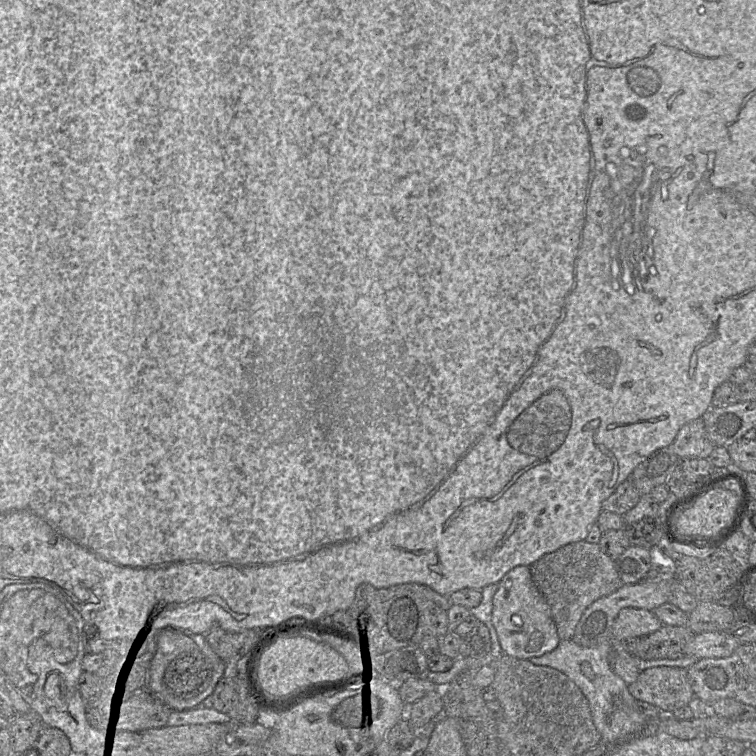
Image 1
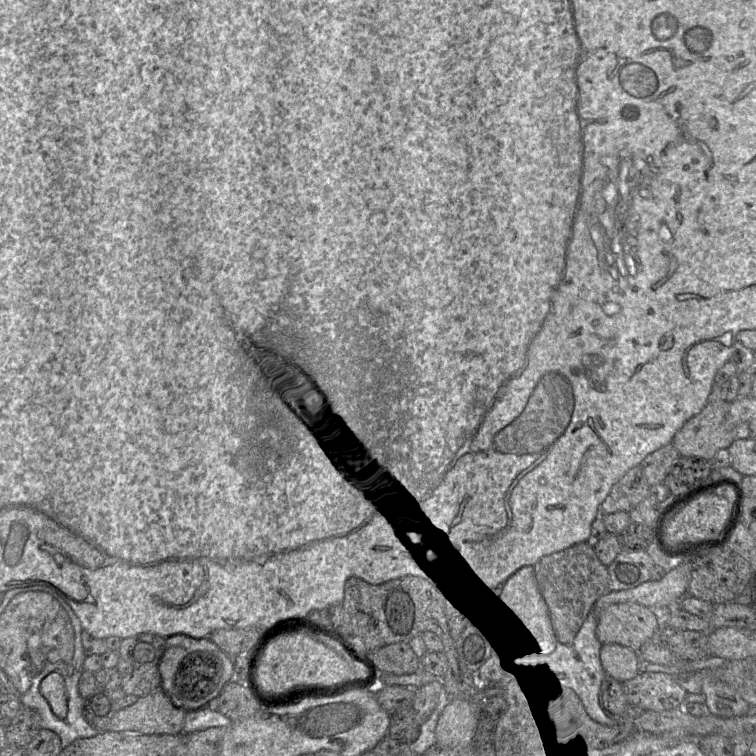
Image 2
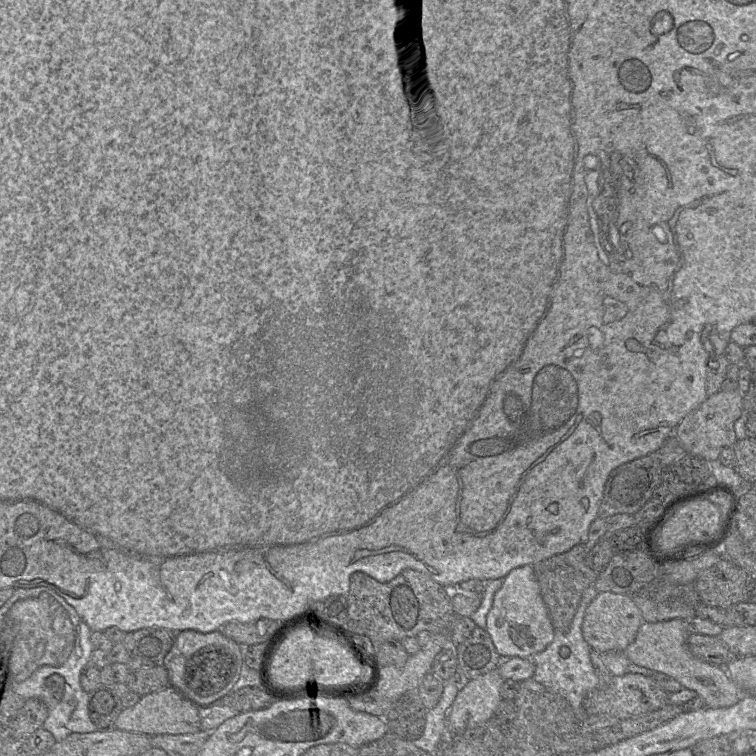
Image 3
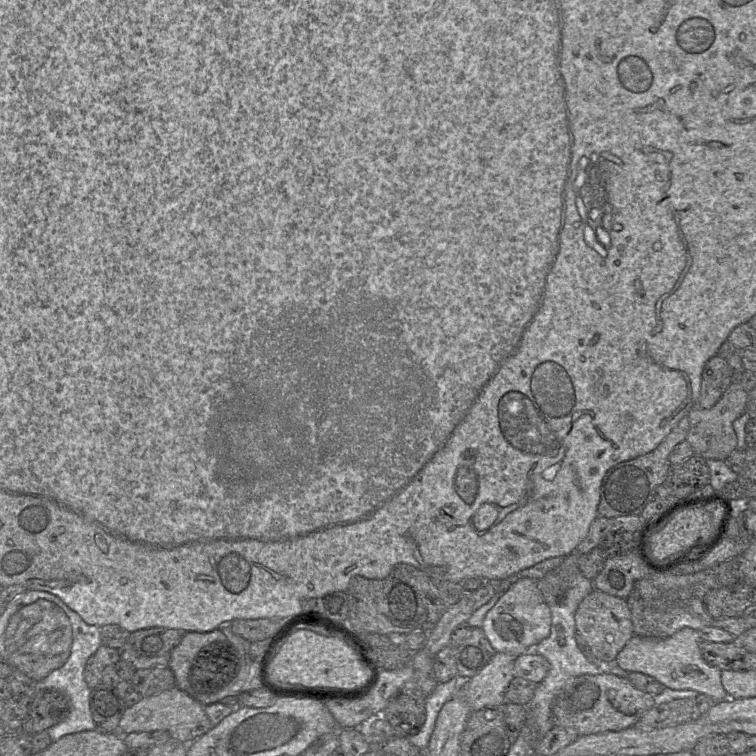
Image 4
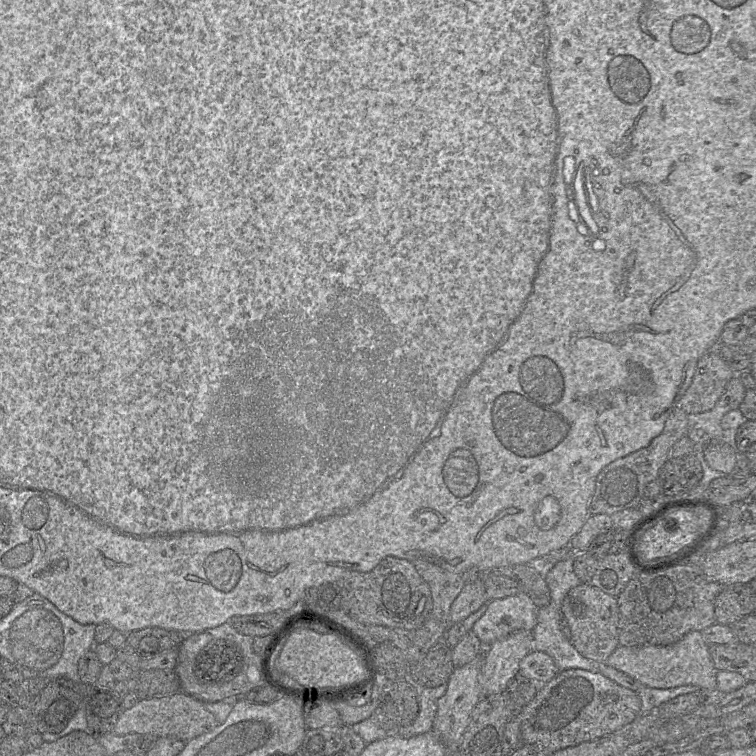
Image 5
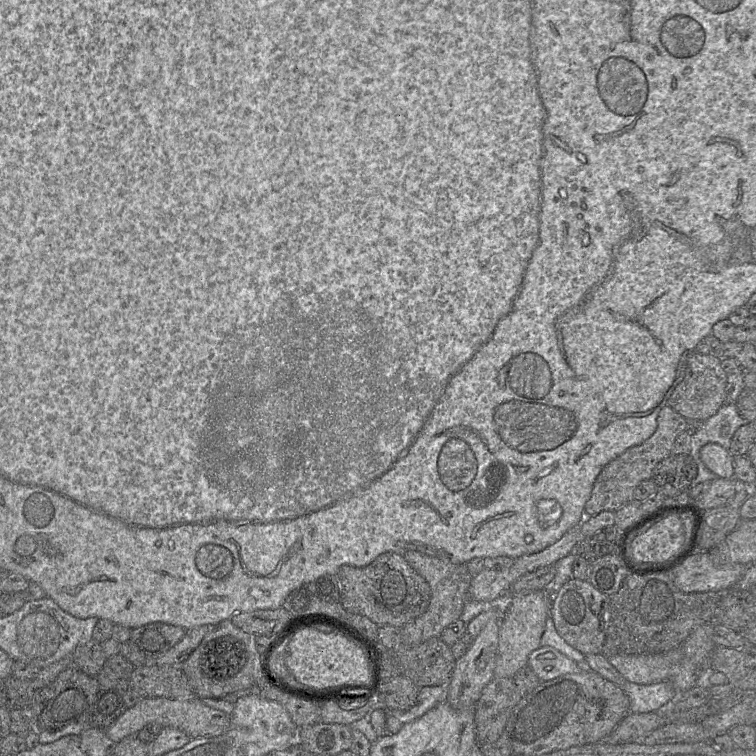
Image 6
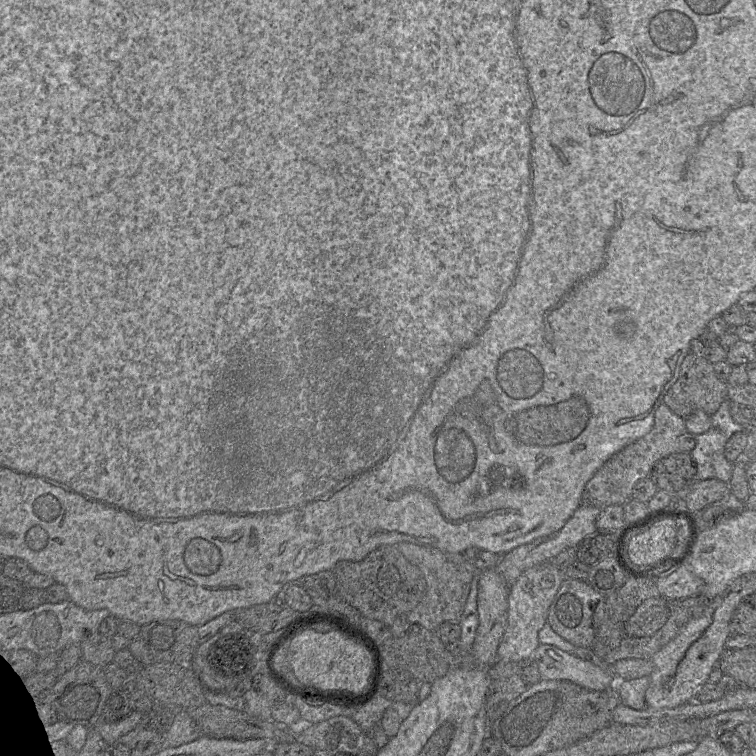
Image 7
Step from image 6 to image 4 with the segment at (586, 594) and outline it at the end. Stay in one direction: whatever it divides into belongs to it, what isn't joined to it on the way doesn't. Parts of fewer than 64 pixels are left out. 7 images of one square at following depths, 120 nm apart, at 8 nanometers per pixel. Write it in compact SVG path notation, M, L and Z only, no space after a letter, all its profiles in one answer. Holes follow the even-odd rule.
M594 590L579 604L575 613L577 633L601 665L615 664L618 653L634 635L626 599Z

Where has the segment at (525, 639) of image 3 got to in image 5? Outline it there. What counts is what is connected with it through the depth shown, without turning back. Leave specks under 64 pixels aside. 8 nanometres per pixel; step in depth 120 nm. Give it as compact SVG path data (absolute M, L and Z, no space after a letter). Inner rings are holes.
M521 591L515 595L488 601L488 608L473 626L485 647L518 630L532 631L538 620L539 607Z

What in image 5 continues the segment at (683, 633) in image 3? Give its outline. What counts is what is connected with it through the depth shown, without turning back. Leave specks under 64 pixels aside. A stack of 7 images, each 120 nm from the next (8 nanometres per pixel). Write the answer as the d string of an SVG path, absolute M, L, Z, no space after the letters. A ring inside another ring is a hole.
M690 631L670 645L618 646L606 663L646 687L668 689L693 685L698 689L717 689L718 670L712 662L709 645L703 639L701 631Z

